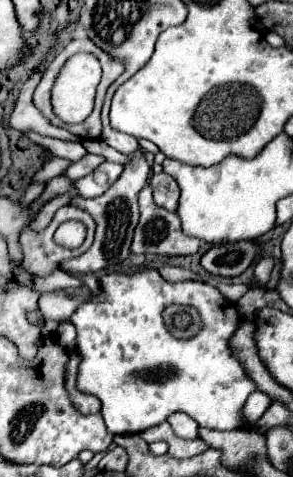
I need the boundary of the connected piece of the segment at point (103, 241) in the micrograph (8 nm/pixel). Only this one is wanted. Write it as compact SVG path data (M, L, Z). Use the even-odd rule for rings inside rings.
M134 155L124 163L122 175L110 185L110 189L102 197L80 199L76 203L78 207L88 211L96 219L96 225L98 225L96 227L96 239L94 239L94 245L84 255L60 263L60 269L78 271L78 273L92 273L92 271L106 269L106 267L110 267L114 263L122 263L128 257L132 235L134 235L134 229L138 225L138 215L140 215L140 211L138 211L138 193L146 185L148 173L150 173L148 161L142 155Z

